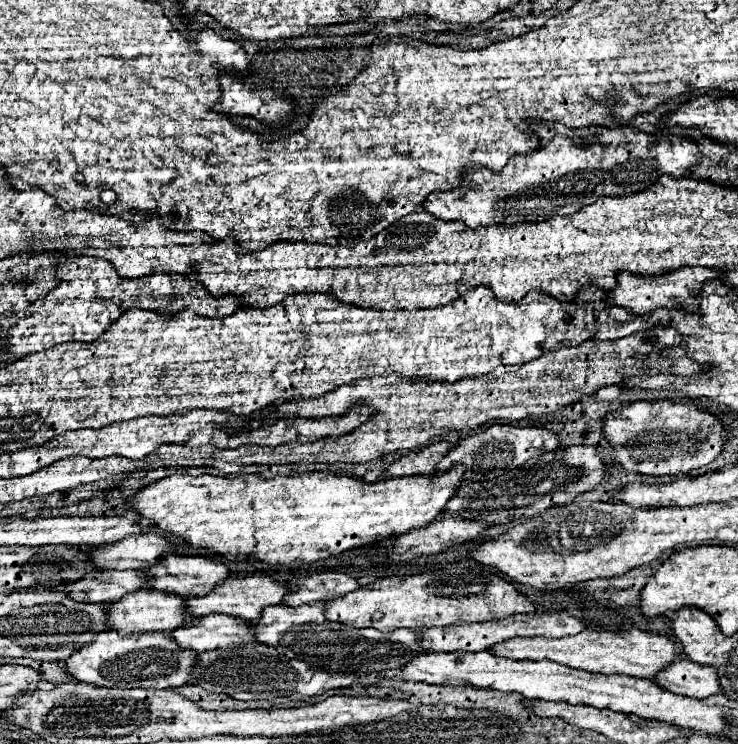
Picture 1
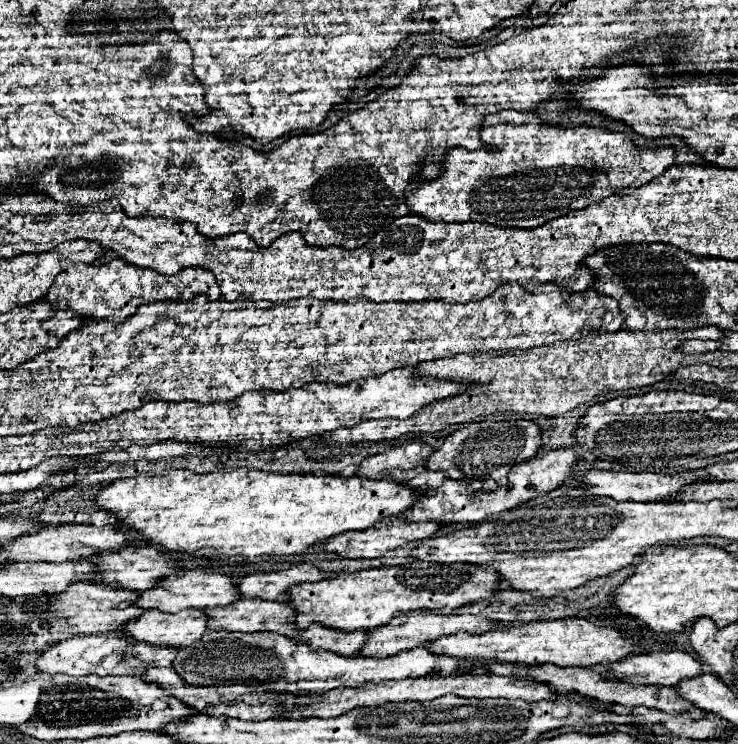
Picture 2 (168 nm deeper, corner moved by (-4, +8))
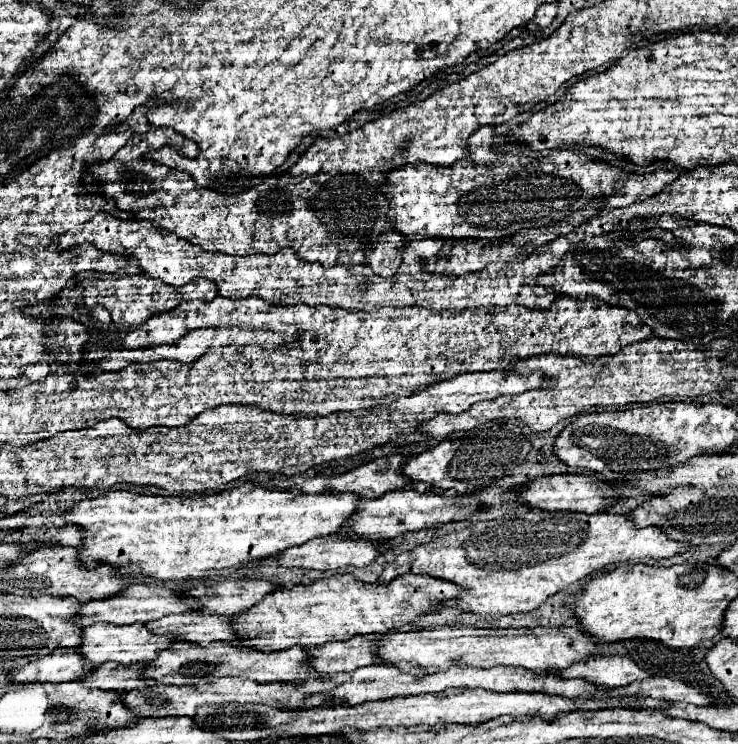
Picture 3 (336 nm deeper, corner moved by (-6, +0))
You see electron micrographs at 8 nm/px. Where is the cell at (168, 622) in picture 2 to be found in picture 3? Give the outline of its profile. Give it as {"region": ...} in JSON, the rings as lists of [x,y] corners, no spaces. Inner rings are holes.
{"region":[[[95,623],[95,625],[83,629],[83,643],[77,647],[77,651],[81,655],[85,655],[91,663],[97,663],[97,665],[107,663],[107,661],[131,665],[131,663],[147,663],[149,659],[153,659],[157,655],[157,651],[165,651],[165,647],[171,647],[175,641],[179,641],[179,637],[157,635],[141,623],[131,623],[131,625]]]}

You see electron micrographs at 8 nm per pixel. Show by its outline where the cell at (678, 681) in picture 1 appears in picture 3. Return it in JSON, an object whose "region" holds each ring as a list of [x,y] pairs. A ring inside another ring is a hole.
{"region":[[[595,657],[587,661],[573,663],[565,671],[561,671],[563,677],[583,677],[589,679],[589,683],[601,683],[605,687],[625,687],[635,681],[649,679],[651,673],[637,667],[633,659],[627,657]]]}

